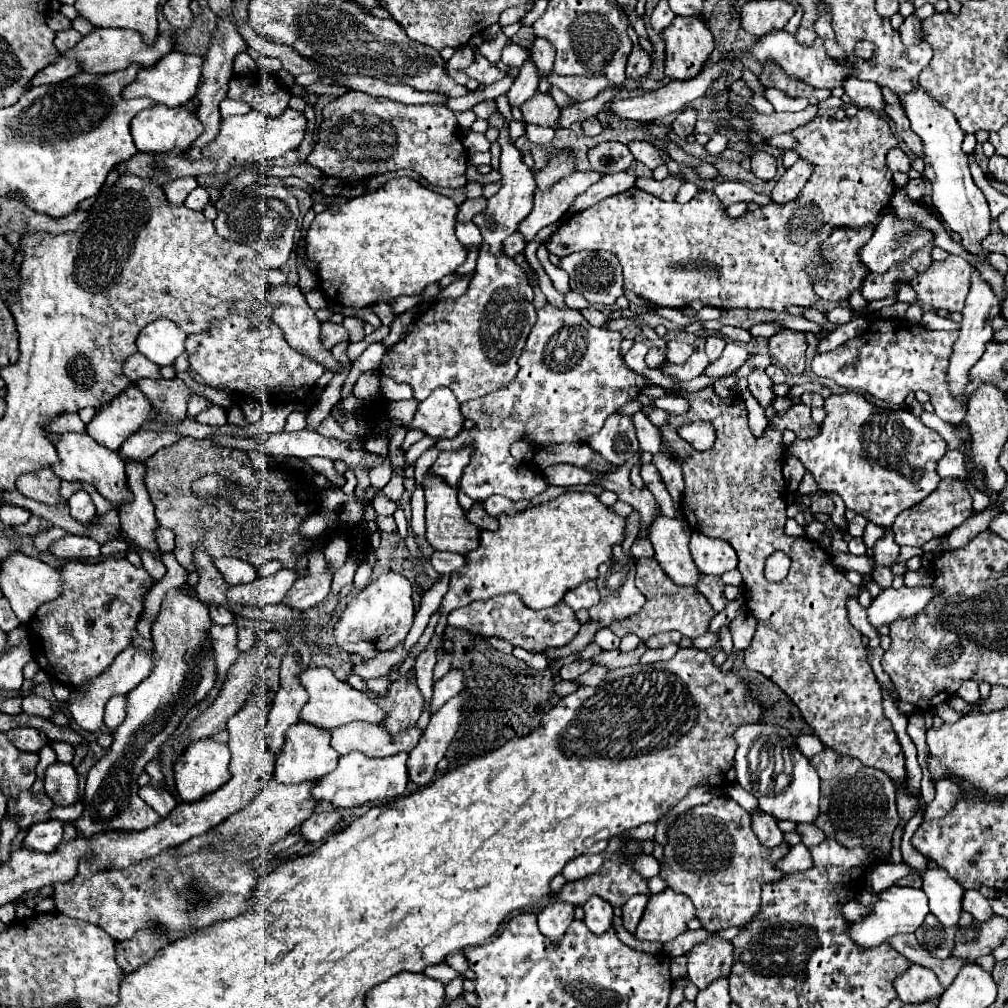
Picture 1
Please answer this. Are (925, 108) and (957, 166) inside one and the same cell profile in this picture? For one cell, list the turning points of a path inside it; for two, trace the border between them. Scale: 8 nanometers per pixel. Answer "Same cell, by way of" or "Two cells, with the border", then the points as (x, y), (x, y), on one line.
Same cell, by way of (943, 139)

